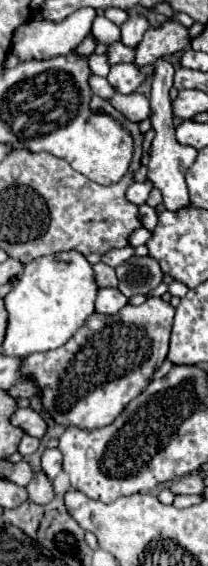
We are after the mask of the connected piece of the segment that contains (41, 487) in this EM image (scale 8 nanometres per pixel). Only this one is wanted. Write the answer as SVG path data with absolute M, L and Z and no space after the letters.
M38 473L38 475L32 479L32 483L28 483L26 491L28 491L28 499L30 499L32 503L36 503L36 505L46 505L46 503L50 503L50 501L54 499L52 483L50 483L50 481L46 479L46 475L42 475L42 473Z

